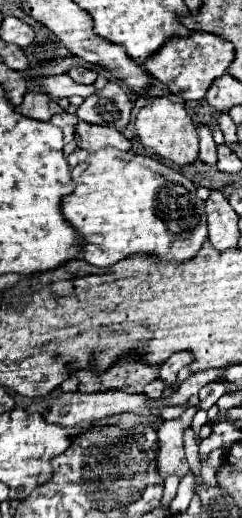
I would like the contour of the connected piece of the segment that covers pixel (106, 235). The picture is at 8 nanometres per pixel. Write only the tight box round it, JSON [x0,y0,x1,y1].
[61,147,207,267]

